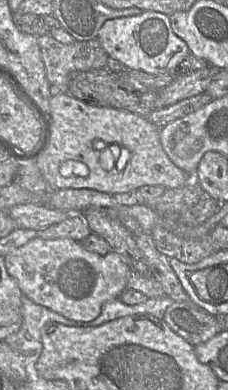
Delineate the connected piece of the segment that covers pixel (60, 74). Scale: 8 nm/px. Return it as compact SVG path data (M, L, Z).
M52 35L38 37L47 79L55 92L67 93L72 74L107 69L108 53L97 38L63 44Z

